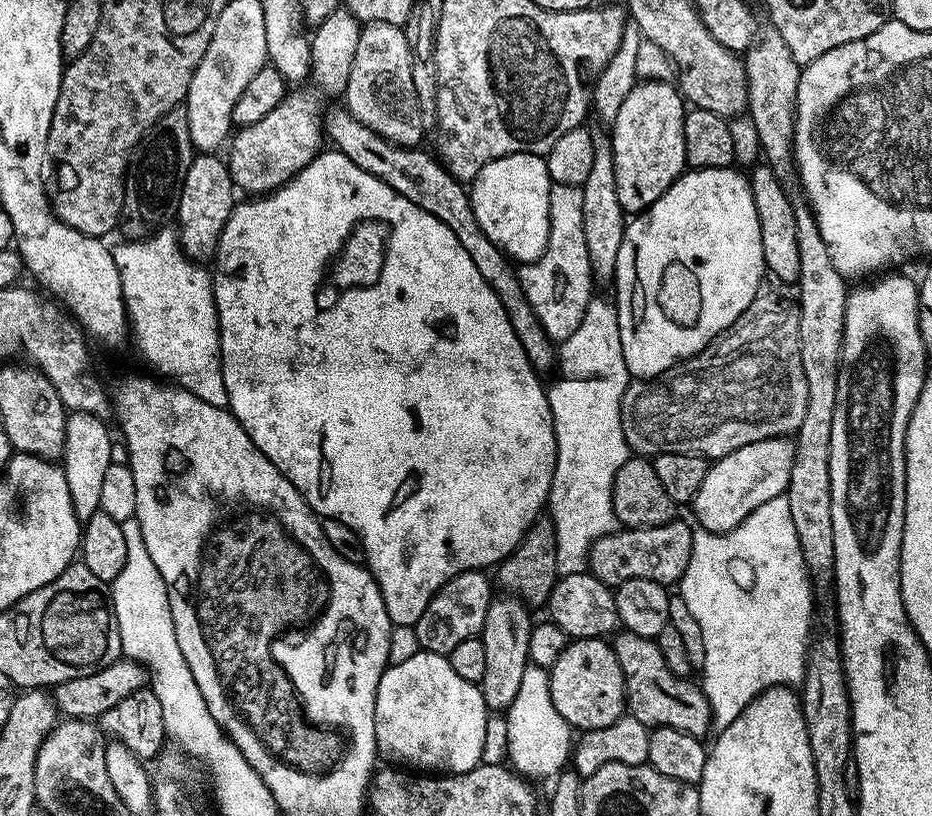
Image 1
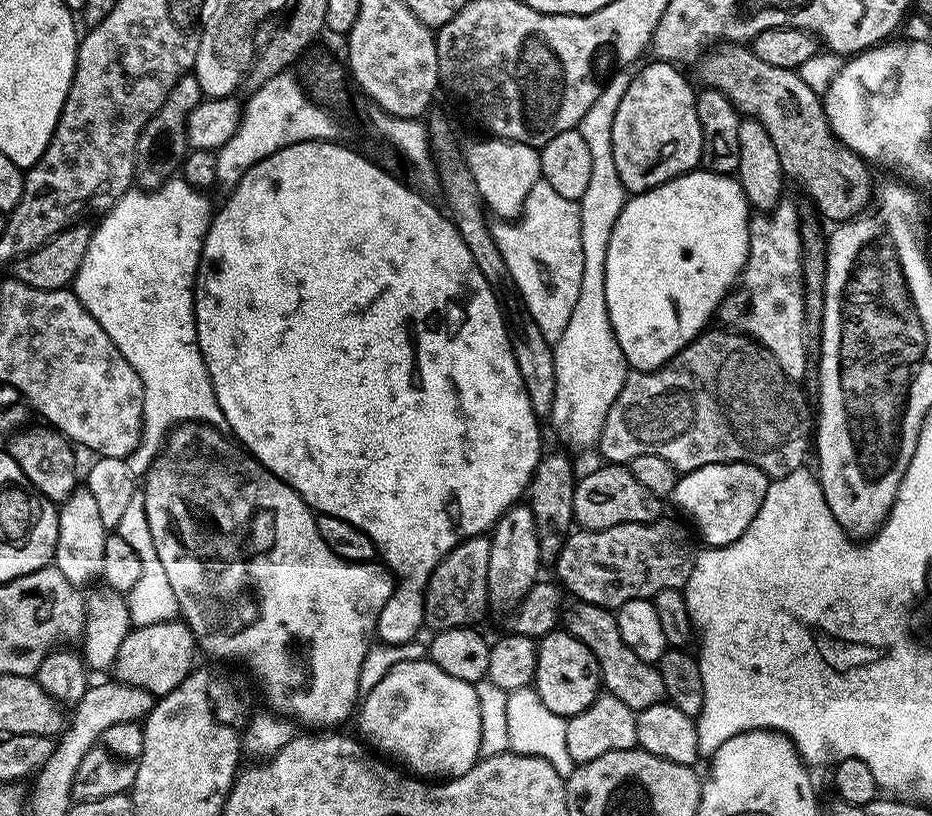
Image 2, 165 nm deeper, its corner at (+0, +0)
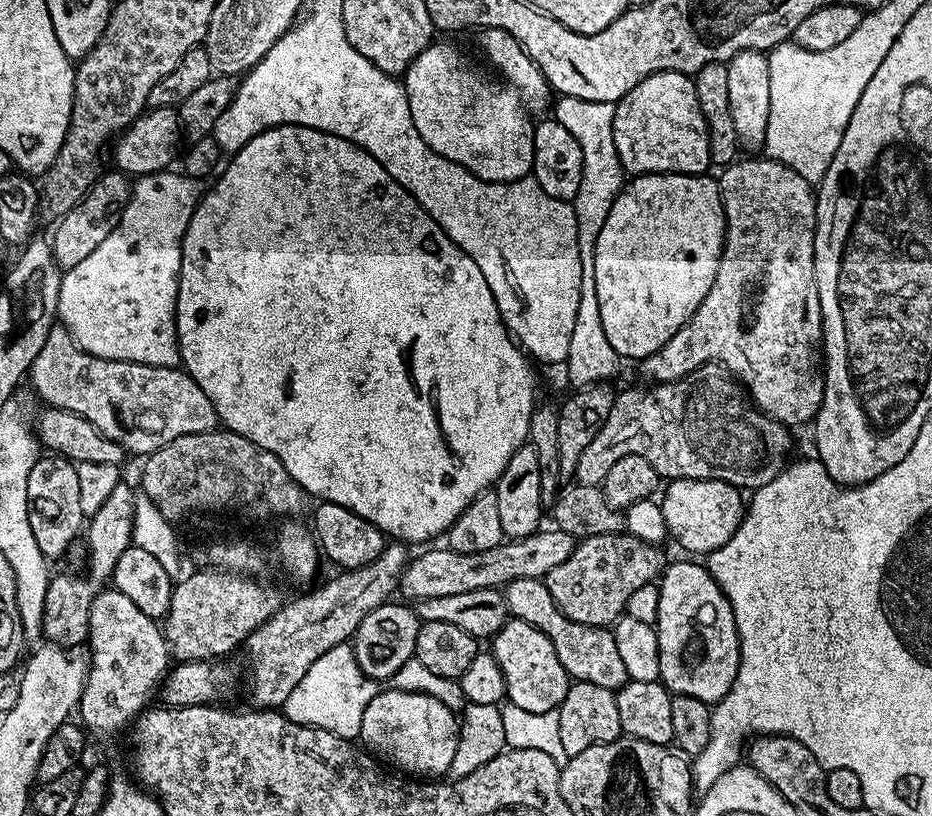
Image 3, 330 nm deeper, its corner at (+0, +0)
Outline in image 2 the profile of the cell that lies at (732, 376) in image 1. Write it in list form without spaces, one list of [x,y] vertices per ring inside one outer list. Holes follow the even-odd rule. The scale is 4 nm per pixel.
[[[705,330],[696,337],[695,340],[686,345],[686,347],[676,355],[675,358],[668,361],[667,364],[656,369],[654,372],[637,372],[629,371],[628,377],[624,379],[622,390],[618,394],[618,398],[614,398],[614,406],[610,406],[610,410],[606,414],[606,422],[602,426],[602,434],[598,445],[598,452],[604,455],[603,459],[610,464],[622,464],[627,466],[631,460],[638,458],[642,454],[654,454],[658,458],[666,458],[666,462],[670,462],[670,466],[676,468],[677,473],[693,472],[702,466],[710,466],[711,464],[733,464],[734,462],[742,462],[743,464],[753,464],[758,466],[758,470],[762,470],[770,478],[785,476],[794,470],[805,467],[806,460],[804,455],[810,452],[810,433],[813,431],[814,424],[808,420],[808,404],[804,401],[804,396],[799,392],[797,385],[793,381],[785,377],[784,371],[778,366],[778,362],[769,354],[757,340],[750,336],[743,335],[739,332],[731,330],[719,330],[720,332],[712,332],[713,330]],[[648,408],[656,408],[656,412],[660,416],[665,416],[668,420],[680,420],[677,428],[672,428],[669,432],[648,432],[648,428],[644,423],[648,420]]]

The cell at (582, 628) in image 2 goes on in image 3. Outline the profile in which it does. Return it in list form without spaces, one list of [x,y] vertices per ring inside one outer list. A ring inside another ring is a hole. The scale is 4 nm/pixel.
[[[518,578],[505,584],[504,601],[508,607],[509,617],[534,626],[534,630],[542,630],[546,638],[550,638],[550,646],[554,646],[554,654],[558,654],[558,662],[566,670],[566,674],[576,682],[590,682],[594,686],[618,689],[628,683],[626,665],[618,654],[618,642],[614,642],[614,634],[607,627],[599,628],[582,622],[574,622],[558,610],[554,598],[550,598],[548,587],[543,579]]]

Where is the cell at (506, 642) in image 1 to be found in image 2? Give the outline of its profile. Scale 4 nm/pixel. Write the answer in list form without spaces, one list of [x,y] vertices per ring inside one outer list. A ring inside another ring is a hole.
[[[517,502],[507,508],[502,518],[490,532],[490,566],[486,566],[488,583],[488,602],[493,609],[511,614],[516,607],[530,594],[530,590],[541,579],[540,547],[538,538],[540,529],[534,522],[534,514],[527,503]]]

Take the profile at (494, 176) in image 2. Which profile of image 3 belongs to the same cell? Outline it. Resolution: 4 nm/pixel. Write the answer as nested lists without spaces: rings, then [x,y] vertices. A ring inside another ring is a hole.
[[[429,44],[418,58],[403,73],[402,83],[408,92],[410,118],[414,118],[414,126],[418,134],[422,134],[422,142],[430,146],[442,158],[450,158],[450,162],[458,162],[466,170],[470,170],[478,178],[490,182],[510,182],[521,180],[532,170],[534,158],[533,117],[524,107],[520,91],[503,79],[491,80],[480,72],[468,68],[464,56],[452,44]]]

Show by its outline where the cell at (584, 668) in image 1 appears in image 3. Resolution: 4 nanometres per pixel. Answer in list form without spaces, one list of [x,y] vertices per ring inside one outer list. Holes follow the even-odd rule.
[[[515,618],[504,621],[490,640],[490,653],[496,659],[498,667],[505,678],[506,700],[511,706],[522,706],[522,710],[530,710],[530,714],[554,712],[559,709],[566,698],[570,677],[558,662],[558,654],[554,654],[554,646],[550,646],[550,638],[542,634],[542,630],[534,630],[526,622]]]

